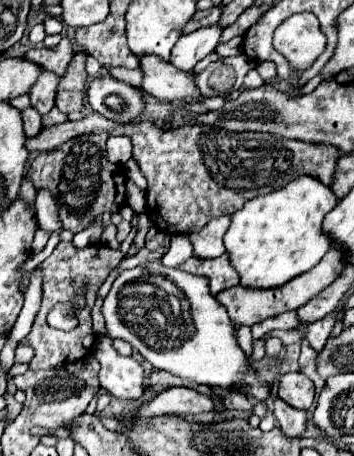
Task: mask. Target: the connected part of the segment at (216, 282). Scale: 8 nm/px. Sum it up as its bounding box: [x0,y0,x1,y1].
[179,254,239,294]

